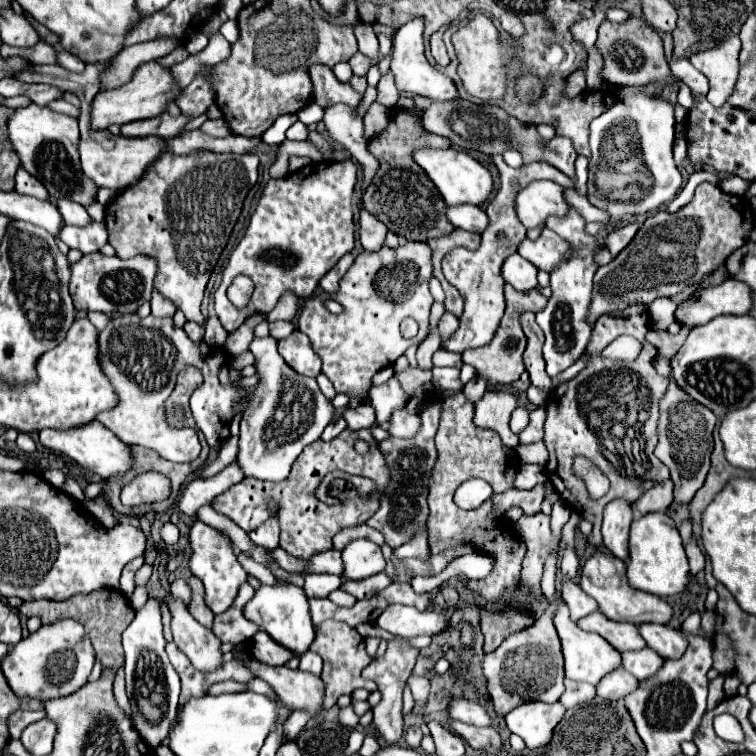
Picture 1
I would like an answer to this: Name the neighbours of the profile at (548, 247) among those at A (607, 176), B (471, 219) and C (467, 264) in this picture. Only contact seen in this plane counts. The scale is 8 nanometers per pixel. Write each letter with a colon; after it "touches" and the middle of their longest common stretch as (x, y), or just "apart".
A: apart
B: apart
C: touches (519, 243)

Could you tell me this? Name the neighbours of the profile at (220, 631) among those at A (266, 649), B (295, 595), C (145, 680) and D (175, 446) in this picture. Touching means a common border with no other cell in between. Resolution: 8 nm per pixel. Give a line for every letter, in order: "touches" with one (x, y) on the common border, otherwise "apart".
A: touches (251, 637)
B: touches (244, 614)
C: apart
D: apart

